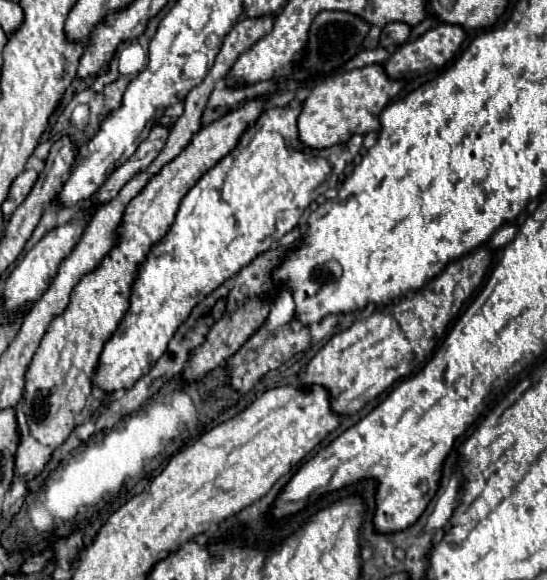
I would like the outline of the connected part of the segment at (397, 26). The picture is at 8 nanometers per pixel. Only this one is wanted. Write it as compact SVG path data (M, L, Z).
M390 23L386 25L386 29L382 29L380 35L380 45L386 49L394 49L398 45L402 45L410 35L410 27L406 23Z

